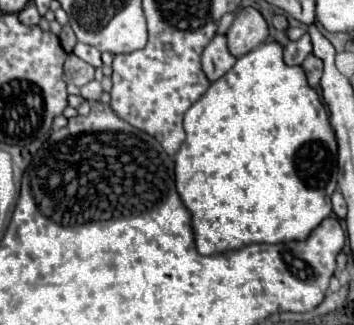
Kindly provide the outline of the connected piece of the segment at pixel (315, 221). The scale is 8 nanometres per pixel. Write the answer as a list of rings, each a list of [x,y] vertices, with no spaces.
[[[265,42],[257,46],[255,50],[251,50],[249,54],[237,58],[235,66],[223,78],[213,82],[209,90],[187,110],[183,128],[187,132],[187,138],[175,156],[175,188],[177,188],[181,202],[191,214],[191,228],[193,228],[195,246],[199,254],[221,254],[221,252],[243,248],[247,244],[255,244],[255,242],[281,244],[281,242],[291,242],[291,240],[305,240],[325,218],[331,216],[331,194],[337,188],[335,134],[329,126],[329,116],[327,116],[325,106],[319,100],[317,90],[309,88],[301,66],[287,66],[283,62],[283,46],[279,46],[277,42]]]

